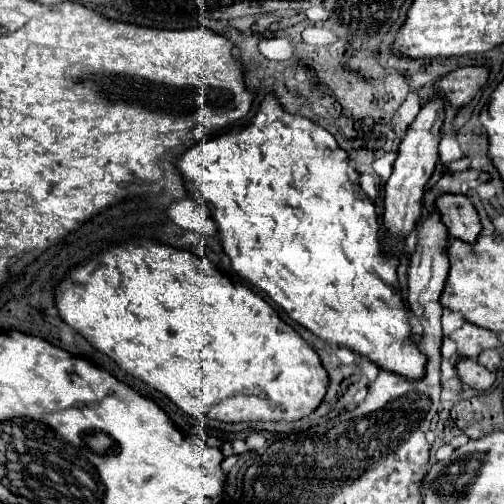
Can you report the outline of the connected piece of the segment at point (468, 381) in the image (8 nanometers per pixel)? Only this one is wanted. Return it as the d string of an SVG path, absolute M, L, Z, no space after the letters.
M470 358L460 360L458 366L456 366L456 370L458 370L460 380L462 380L466 386L478 390L478 392L488 390L488 388L494 384L494 380L496 380L496 374L494 374L494 372L486 370L486 368L480 366L476 360L470 360Z

